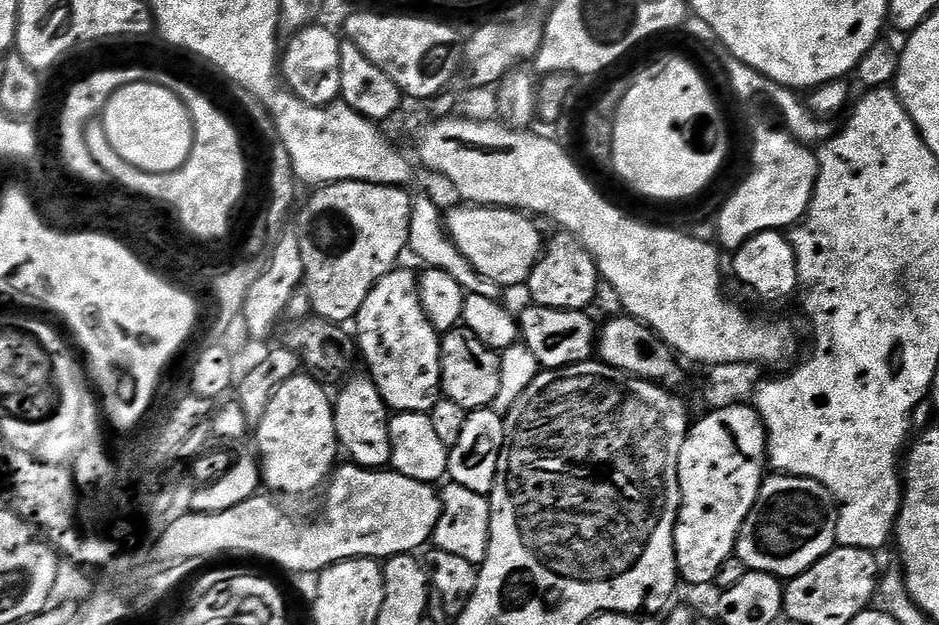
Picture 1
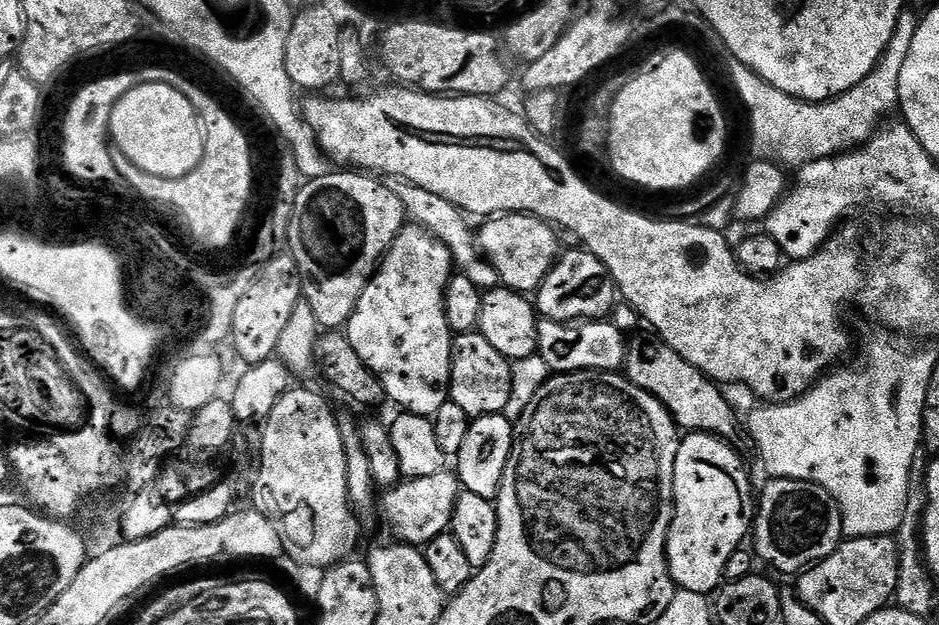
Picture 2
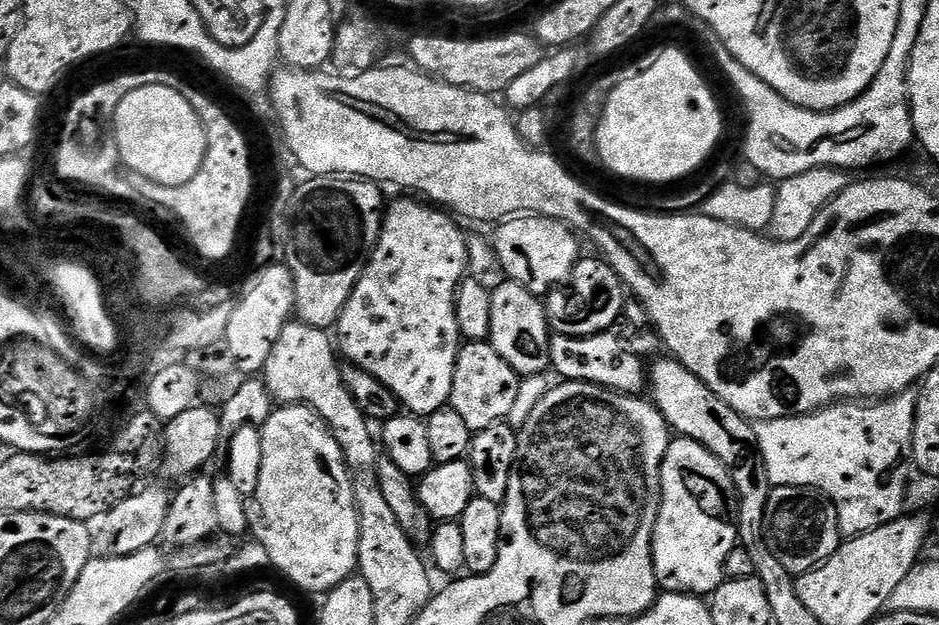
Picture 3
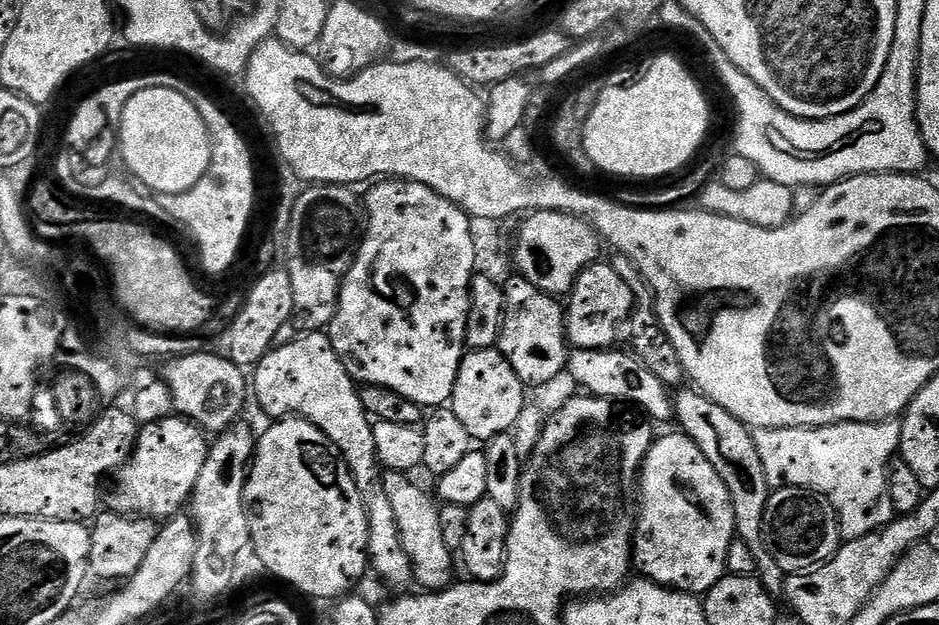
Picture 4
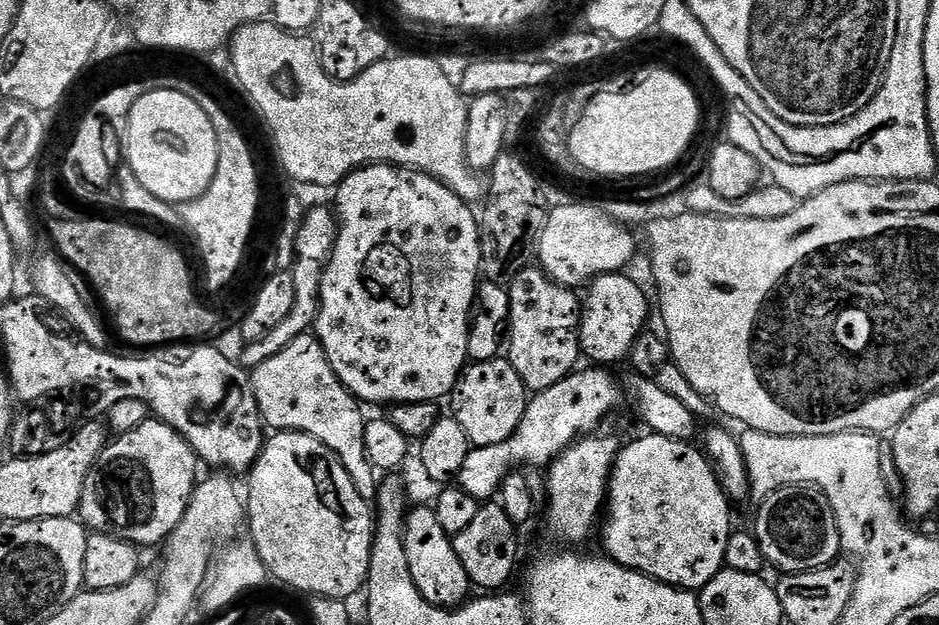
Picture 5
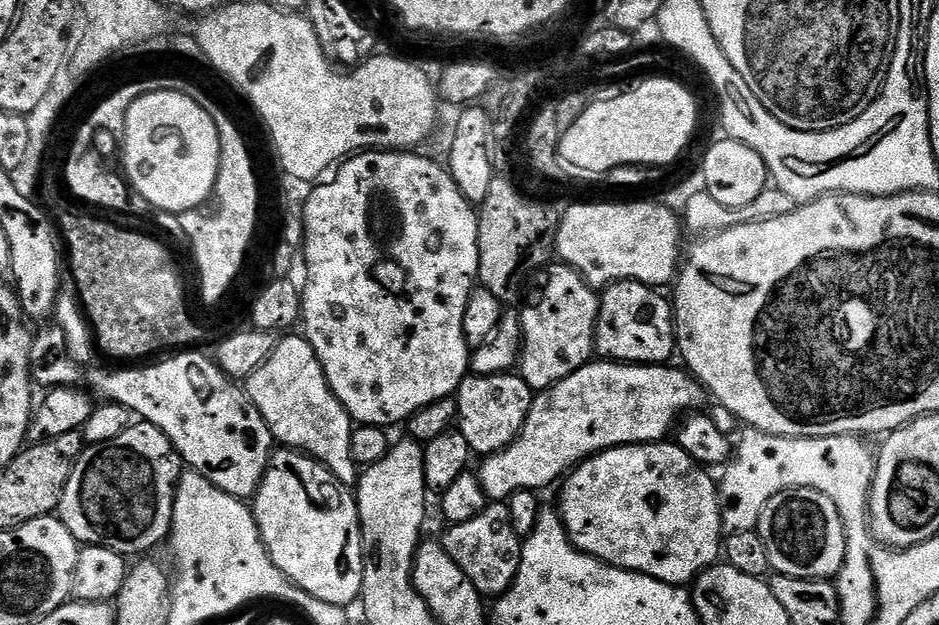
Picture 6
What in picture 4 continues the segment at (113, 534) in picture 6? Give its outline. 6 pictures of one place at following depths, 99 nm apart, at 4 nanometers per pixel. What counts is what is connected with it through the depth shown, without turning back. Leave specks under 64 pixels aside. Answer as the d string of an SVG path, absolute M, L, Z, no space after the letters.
M173 414L162 418L153 424L146 424L141 427L140 434L136 438L136 449L133 450L127 462L115 473L116 481L112 484L112 489L107 489L106 504L111 511L124 517L147 517L156 522L164 522L177 515L180 508L189 503L192 499L192 492L198 482L198 474L202 474L202 466L208 457L210 447L205 433L197 424L184 419L179 414Z

